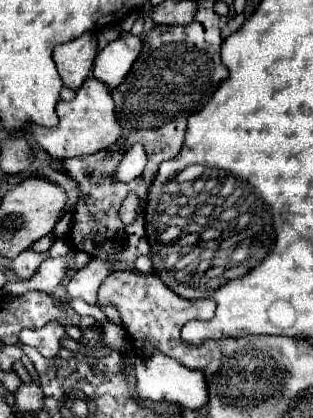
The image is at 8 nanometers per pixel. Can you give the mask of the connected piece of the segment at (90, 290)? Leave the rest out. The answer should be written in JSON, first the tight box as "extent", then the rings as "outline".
{"extent":[66,258,114,304],"outline":[[[92,258],[82,270],[74,272],[66,284],[68,298],[82,296],[84,302],[96,304],[96,292],[104,278],[108,278],[114,272],[114,264],[102,258]]]}

